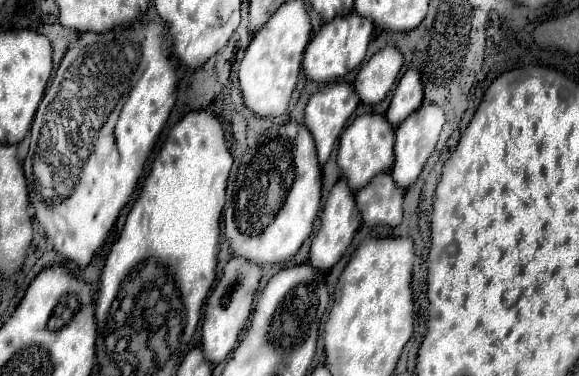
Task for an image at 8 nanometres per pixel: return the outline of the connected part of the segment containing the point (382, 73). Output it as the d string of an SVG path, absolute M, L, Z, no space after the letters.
M384 47L368 63L364 63L354 79L354 89L360 95L362 103L380 103L392 89L402 63L404 57L394 47Z

